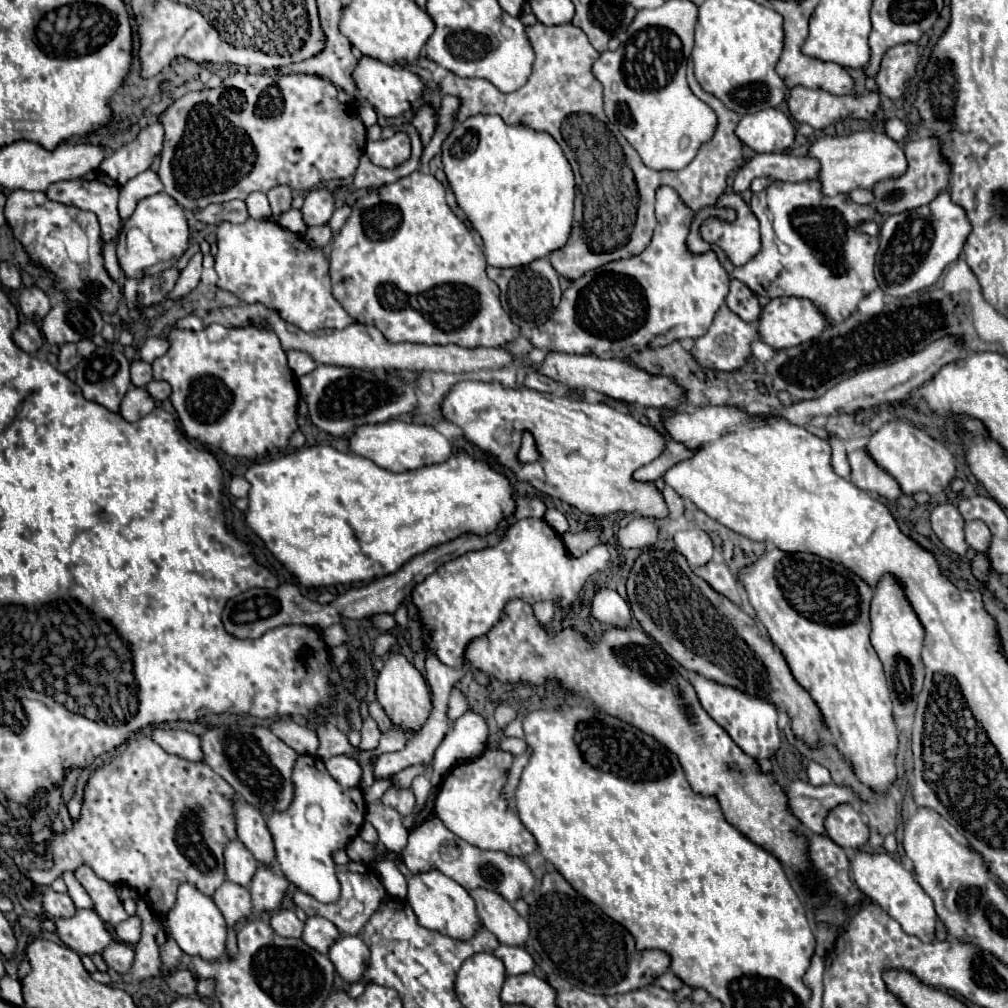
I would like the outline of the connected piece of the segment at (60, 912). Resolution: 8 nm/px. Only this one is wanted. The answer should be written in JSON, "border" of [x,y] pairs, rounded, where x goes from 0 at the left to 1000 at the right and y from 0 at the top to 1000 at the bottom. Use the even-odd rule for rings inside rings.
{"border":[[[44,881],[42,899],[44,899],[46,907],[50,907],[50,909],[69,909],[75,903],[75,899],[71,897],[71,891],[67,887],[54,885],[52,881]]]}

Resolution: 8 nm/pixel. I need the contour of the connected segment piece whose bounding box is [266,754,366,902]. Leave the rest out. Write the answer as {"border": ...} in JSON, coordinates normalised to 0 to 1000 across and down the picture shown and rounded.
{"border":[[[298,748],[290,762],[290,778],[292,792],[288,800],[282,806],[270,806],[264,812],[272,833],[274,855],[280,867],[300,885],[317,895],[333,895],[337,879],[331,867],[333,857],[329,845],[341,841],[345,833],[355,829],[363,810],[363,796],[353,782],[339,782],[331,772],[327,772],[317,750]]]}

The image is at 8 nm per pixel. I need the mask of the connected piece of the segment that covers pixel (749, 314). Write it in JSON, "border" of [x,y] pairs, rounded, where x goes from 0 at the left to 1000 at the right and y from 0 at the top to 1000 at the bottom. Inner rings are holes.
{"border":[[[724,278],[724,288],[720,294],[722,306],[734,313],[738,319],[750,319],[754,315],[754,302],[748,290],[732,278]]]}

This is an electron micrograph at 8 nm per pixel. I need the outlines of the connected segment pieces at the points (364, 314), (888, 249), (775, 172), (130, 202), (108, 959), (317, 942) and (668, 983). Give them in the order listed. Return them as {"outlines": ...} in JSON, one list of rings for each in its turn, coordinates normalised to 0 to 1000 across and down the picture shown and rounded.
{"outlines":[[[[409,171],[407,175],[401,175],[389,183],[377,185],[375,187],[375,196],[377,202],[371,204],[371,190],[353,198],[349,204],[349,212],[339,224],[339,228],[331,234],[329,240],[329,250],[327,250],[327,276],[329,276],[329,292],[331,296],[339,302],[339,306],[357,321],[373,323],[381,335],[387,335],[387,339],[415,339],[415,341],[454,341],[454,343],[482,343],[482,345],[496,345],[502,343],[504,339],[512,337],[516,331],[516,325],[508,321],[506,313],[500,310],[496,302],[496,288],[494,284],[482,274],[482,258],[478,244],[472,242],[468,232],[462,228],[460,220],[444,206],[442,196],[440,196],[440,185],[429,175],[429,173],[419,173],[419,171]]],[[[933,188],[931,194],[917,204],[883,214],[873,228],[873,246],[867,264],[873,286],[883,294],[899,294],[925,284],[937,266],[952,254],[962,230],[964,222],[958,208],[942,198],[940,188]]],[[[750,153],[742,159],[728,177],[728,190],[742,188],[750,175],[764,175],[778,181],[808,179],[813,173],[813,161],[806,155],[784,155],[784,153]]],[[[147,167],[143,169],[141,173],[137,173],[135,177],[127,179],[121,187],[119,187],[119,202],[117,202],[117,208],[119,208],[119,216],[121,218],[127,218],[135,206],[135,202],[145,196],[145,194],[151,194],[151,192],[157,192],[157,190],[163,190],[163,185],[157,177],[157,173]]],[[[113,933],[111,937],[107,937],[107,938],[99,944],[99,948],[101,948],[103,954],[107,956],[107,960],[113,960],[117,966],[123,966],[123,964],[127,964],[129,958],[131,958],[133,942],[131,942],[127,937]]],[[[308,909],[308,911],[304,913],[304,917],[302,917],[300,933],[302,933],[308,940],[312,940],[312,942],[323,946],[325,940],[331,937],[331,931],[335,931],[335,927],[337,927],[335,921],[333,921],[327,913],[323,913],[323,911],[319,911],[319,909]]],[[[665,962],[661,966],[657,966],[657,970],[653,970],[651,976],[655,976],[657,980],[661,980],[665,984],[671,984],[671,982],[675,982],[679,978],[677,972],[673,968],[669,968],[669,964],[665,964]]]]}

